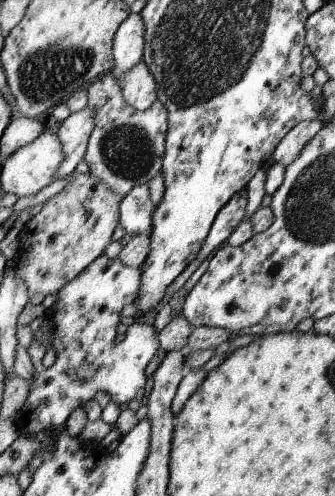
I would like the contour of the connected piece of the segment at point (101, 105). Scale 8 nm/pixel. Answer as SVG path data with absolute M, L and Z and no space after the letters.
M110 73L102 76L100 80L96 80L95 84L89 86L87 92L90 98L87 106L96 108L96 112L94 112L96 126L94 126L94 130L90 134L84 161L90 167L92 175L103 181L108 188L111 188L112 192L126 197L132 188L154 180L161 173L165 154L165 135L168 128L166 108L157 103L145 112L135 110L132 106L126 104L119 82L112 78Z

